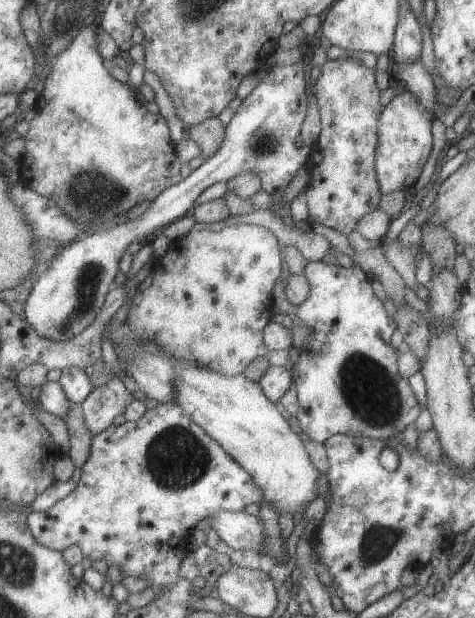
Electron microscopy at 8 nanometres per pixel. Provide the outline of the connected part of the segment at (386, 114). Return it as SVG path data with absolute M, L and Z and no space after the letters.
M407 91L396 95L384 106L378 119L378 142L374 155L375 175L380 193L413 187L433 146L431 122L435 116L422 110L415 96Z

